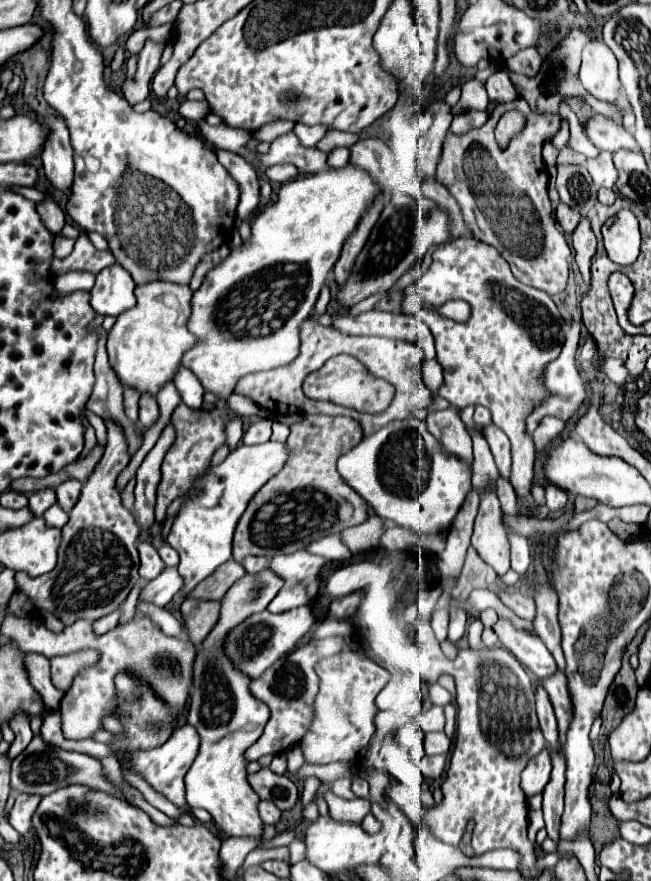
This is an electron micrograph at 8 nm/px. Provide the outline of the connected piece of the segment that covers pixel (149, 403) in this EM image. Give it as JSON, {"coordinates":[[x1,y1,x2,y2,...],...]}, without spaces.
{"coordinates":[[141,399,139,401,139,421,143,425,143,429,151,429,159,419,159,407,157,401,151,399]]}

